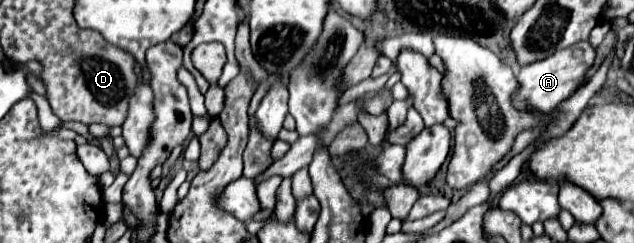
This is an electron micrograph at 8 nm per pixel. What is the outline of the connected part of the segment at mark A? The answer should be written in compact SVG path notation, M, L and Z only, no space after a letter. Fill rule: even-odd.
M577 42L571 48L557 50L557 54L551 54L549 58L537 60L529 66L521 66L517 72L519 88L513 94L513 106L519 110L533 110L533 112L553 112L559 102L569 98L577 86L583 80L583 74L589 70L589 66L595 60L595 48L591 48L589 42Z

